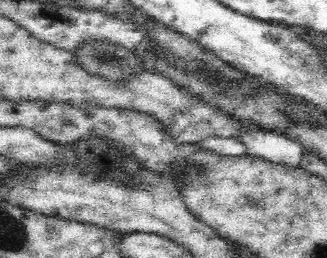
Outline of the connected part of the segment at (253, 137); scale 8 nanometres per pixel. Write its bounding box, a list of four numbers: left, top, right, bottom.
[237,130,305,167]

